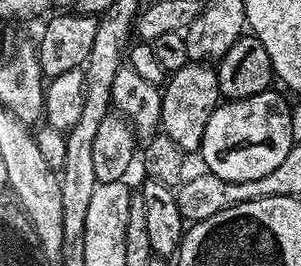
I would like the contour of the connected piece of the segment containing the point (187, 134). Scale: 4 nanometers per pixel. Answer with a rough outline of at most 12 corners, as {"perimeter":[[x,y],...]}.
{"perimeter":[[188,61],[163,83],[158,126],[199,151],[222,101],[215,69]]}

